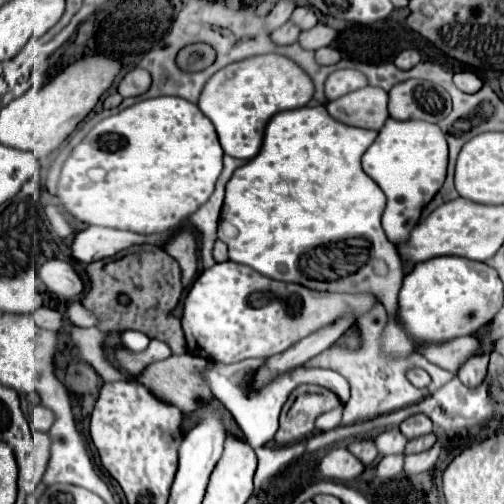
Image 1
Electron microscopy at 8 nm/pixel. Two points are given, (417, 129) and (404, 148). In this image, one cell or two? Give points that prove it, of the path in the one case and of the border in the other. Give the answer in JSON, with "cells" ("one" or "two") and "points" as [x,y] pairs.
{"cells":"one","points":[[405,148]]}

